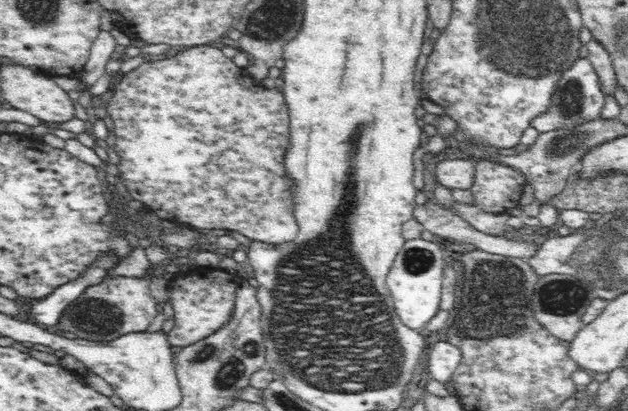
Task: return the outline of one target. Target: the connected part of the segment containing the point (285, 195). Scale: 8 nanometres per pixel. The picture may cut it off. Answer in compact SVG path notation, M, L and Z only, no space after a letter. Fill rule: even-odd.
M209 45L186 48L176 56L167 57L163 60L145 61L134 70L121 76L116 87L110 92L110 99L102 110L104 115L109 115L114 122L114 134L116 135L116 153L121 160L117 167L120 170L127 191L133 199L139 200L146 205L149 211L161 219L167 219L195 228L221 228L240 232L243 236L261 241L264 244L276 245L292 241L297 236L298 224L293 213L293 199L291 192L293 186L291 180L287 180L287 172L283 166L283 156L289 144L289 112L287 104L283 100L283 93L251 84L255 80L233 63L231 53L226 50L212 48Z

